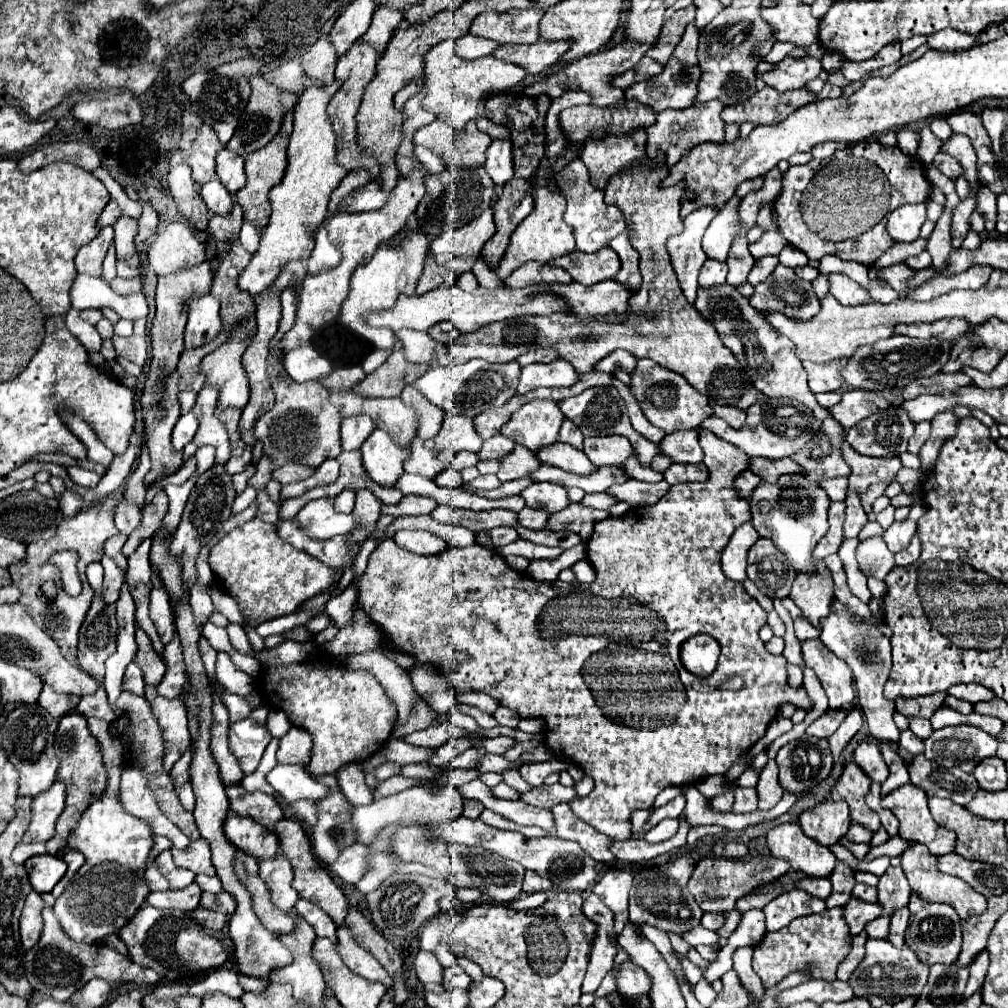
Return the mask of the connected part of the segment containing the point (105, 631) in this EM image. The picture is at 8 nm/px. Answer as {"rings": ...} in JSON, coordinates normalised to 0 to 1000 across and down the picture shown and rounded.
{"rings":[[[98,558],[86,562],[86,575],[94,587],[90,603],[84,611],[84,617],[78,627],[78,663],[86,669],[102,669],[104,667],[104,655],[114,647],[116,641],[116,615],[114,615],[114,599],[104,599],[100,593],[102,585],[102,562]]]}

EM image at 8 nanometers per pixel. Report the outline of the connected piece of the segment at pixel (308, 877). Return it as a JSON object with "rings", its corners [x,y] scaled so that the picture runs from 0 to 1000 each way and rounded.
{"rings":[[[279,813],[275,815],[275,821],[273,821],[275,829],[277,829],[277,839],[281,843],[281,847],[291,855],[291,863],[293,863],[293,873],[291,873],[291,881],[297,885],[299,891],[314,897],[320,905],[324,905],[330,915],[338,921],[342,919],[342,909],[344,909],[344,903],[346,903],[346,897],[340,889],[340,885],[334,881],[334,877],[328,873],[328,869],[324,867],[324,863],[313,853],[311,845],[309,845],[309,837],[307,837],[307,831],[303,829],[299,817],[295,813]]]}

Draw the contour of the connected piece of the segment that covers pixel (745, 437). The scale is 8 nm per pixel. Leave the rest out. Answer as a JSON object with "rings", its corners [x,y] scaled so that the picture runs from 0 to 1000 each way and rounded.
{"rings":[[[763,397],[763,399],[747,401],[741,407],[739,423],[733,427],[725,425],[721,419],[717,419],[711,413],[703,413],[699,419],[695,419],[693,425],[705,427],[719,438],[725,438],[731,444],[739,446],[739,450],[743,450],[745,454],[755,452],[755,454],[771,456],[771,454],[785,452],[785,450],[793,448],[807,435],[807,431],[811,431],[813,423],[814,423],[814,417],[807,415],[807,411],[803,409],[801,403],[795,403],[793,399],[787,399],[787,397]]]}

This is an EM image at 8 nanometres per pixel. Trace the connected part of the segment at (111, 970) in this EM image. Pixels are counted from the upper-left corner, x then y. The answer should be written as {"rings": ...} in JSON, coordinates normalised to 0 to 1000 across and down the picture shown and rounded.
{"rings":[[[45,899],[43,901],[43,925],[41,931],[37,935],[37,938],[33,938],[33,942],[29,942],[25,946],[25,962],[27,962],[27,972],[33,978],[33,982],[43,984],[59,994],[64,994],[70,990],[72,984],[76,984],[80,978],[84,978],[90,970],[104,970],[108,974],[114,972],[134,972],[134,976],[142,978],[146,974],[154,976],[158,974],[156,964],[146,962],[134,954],[130,954],[126,948],[118,946],[116,942],[104,938],[104,937],[82,937],[82,935],[72,935],[61,921],[61,917],[57,915],[53,901]]]}

